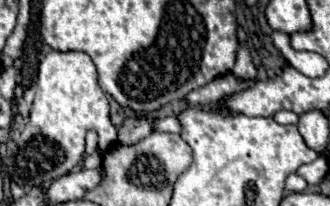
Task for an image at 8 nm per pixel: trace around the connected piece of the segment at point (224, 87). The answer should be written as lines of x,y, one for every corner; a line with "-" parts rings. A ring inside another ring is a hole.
224,74
224,76
218,76
216,80
212,80
212,82
208,82
206,86
192,90
186,96
186,100
192,106
198,106
198,104
206,106
208,102
216,102
216,100
220,100
222,96
226,96
230,92
236,92
236,90
240,92
240,90
246,90
250,86
254,86
254,80
252,82
242,82
242,80
234,78
232,74

